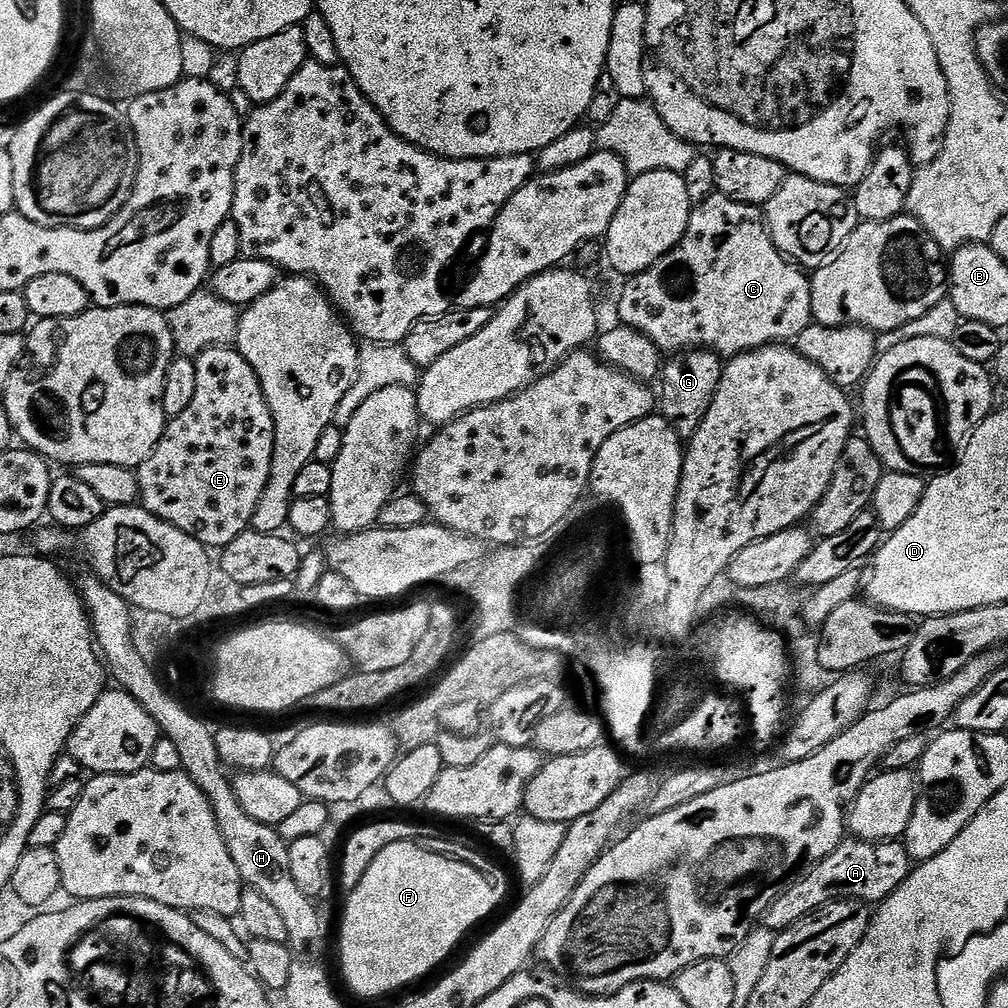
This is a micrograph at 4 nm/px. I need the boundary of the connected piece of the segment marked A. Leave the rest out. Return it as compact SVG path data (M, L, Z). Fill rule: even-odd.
M855 838L845 839L825 860L813 864L805 876L782 893L762 917L763 927L773 934L785 932L803 916L838 900L854 900L869 906L879 905L910 875L910 857L903 843L872 843Z

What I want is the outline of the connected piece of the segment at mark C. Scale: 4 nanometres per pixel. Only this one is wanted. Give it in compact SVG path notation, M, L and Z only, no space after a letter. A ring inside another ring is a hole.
M711 194L706 197L703 203L695 205L692 209L690 222L686 226L686 234L680 239L679 244L662 257L659 262L652 264L647 271L631 277L625 284L628 285L625 286L624 293L620 296L619 323L647 336L664 354L679 354L685 350L707 350L720 358L741 356L744 352L755 351L756 348L780 346L785 342L795 341L796 337L803 334L814 320L812 314L812 282L809 273L799 264L789 260L776 247L776 244L772 241L772 235L768 233L765 217L757 205L744 204L741 200L731 196Z

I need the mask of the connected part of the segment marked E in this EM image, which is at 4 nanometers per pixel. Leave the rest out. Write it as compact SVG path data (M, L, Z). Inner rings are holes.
M213 347L204 350L194 360L196 366L196 377L198 378L198 387L194 390L194 402L182 410L182 414L171 417L167 421L162 438L158 446L150 454L150 458L140 465L136 472L136 483L138 485L139 503L149 512L154 514L160 520L165 520L170 526L182 530L188 536L192 536L199 544L207 546L209 549L223 550L229 544L235 544L239 536L245 535L249 531L252 523L252 515L262 498L262 490L266 490L266 482L270 478L270 462L274 454L274 418L270 414L270 406L262 394L262 386L246 358L236 351L235 347Z

